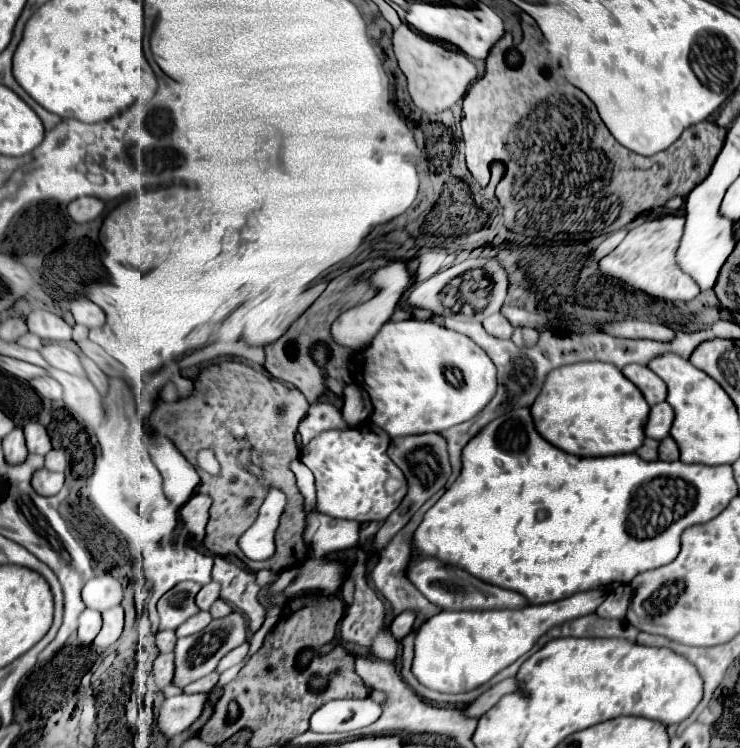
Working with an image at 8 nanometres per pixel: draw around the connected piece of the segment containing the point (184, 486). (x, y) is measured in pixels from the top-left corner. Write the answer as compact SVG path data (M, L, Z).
M152 434L150 448L154 454L154 462L164 476L164 492L166 498L180 510L184 508L198 488L198 472L196 468L184 460L184 456L170 444L170 440Z

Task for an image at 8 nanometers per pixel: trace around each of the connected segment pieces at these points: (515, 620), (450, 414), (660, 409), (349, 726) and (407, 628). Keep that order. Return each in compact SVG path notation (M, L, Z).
M590 590L552 604L530 606L524 610L440 612L426 620L418 630L412 672L430 690L450 694L470 692L524 656L550 628L596 612L596 608L604 602L604 596L606 592Z
M402 320L384 324L368 348L358 354L356 364L358 380L372 400L370 422L386 430L392 438L424 432L444 432L456 424L472 420L480 410L486 408L498 388L496 366L488 354L468 336L430 320Z
M668 402L656 404L656 406L652 406L652 412L650 412L650 418L648 418L648 424L646 424L644 432L646 432L648 438L664 440L666 436L670 436L672 422L674 422L672 406Z
M330 700L320 706L310 718L310 730L344 732L364 728L380 716L380 706L370 700Z
M406 608L396 620L394 620L394 638L402 640L404 636L408 636L412 632L412 626L416 622L416 610L414 608Z

